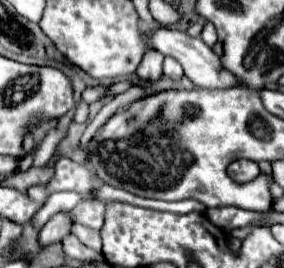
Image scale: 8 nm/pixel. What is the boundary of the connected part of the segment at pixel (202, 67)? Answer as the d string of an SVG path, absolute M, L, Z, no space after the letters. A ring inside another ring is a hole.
M159 26L157 30L153 30L147 40L151 42L151 46L155 50L159 50L161 54L165 56L173 56L175 60L181 62L183 70L185 70L185 76L199 88L229 88L233 86L237 80L233 78L233 74L229 74L227 70L221 68L221 62L217 58L217 54L203 44L201 38L191 38L187 36L185 32L179 32L179 30L171 30L171 28L165 28L165 26Z

